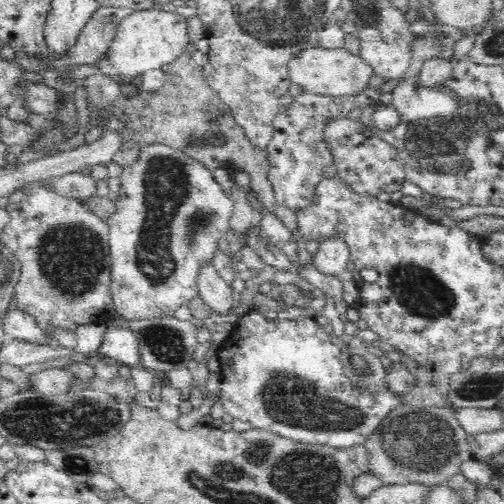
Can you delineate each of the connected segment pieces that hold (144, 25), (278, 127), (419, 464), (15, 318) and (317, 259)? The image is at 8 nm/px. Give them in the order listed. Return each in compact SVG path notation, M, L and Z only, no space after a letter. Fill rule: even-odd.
M161 8L134 11L115 28L114 40L102 59L95 66L106 77L118 84L138 83L141 74L150 69L170 65L182 53L188 52L186 18L178 13L163 11Z
M363 88L358 94L344 96L326 96L314 94L302 90L301 94L295 95L289 106L282 107L276 114L273 124L273 137L267 144L268 157L270 157L270 172L268 178L272 181L275 192L275 203L292 208L295 211L306 208L315 197L319 182L324 178L323 170L332 164L330 151L327 150L327 143L323 140L323 128L332 117L348 115L356 108L364 108L366 105L373 105L381 92L374 88Z
M396 406L364 444L368 470L386 486L422 483L429 488L446 483L448 478L460 472L463 462L474 458L470 452L467 435L456 421L455 410L449 406Z
M10 310L10 312L7 312L4 320L2 320L2 331L4 331L6 339L9 340L46 344L46 341L44 341L46 333L38 329L38 326L34 323L34 319L28 317L22 311Z
M339 238L324 240L314 255L313 266L318 273L328 277L341 277L349 263L347 244Z

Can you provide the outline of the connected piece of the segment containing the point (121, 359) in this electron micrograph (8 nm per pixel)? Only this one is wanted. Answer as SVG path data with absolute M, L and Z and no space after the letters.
M108 327L103 338L102 346L92 357L126 366L139 366L138 345L134 333L128 329Z

